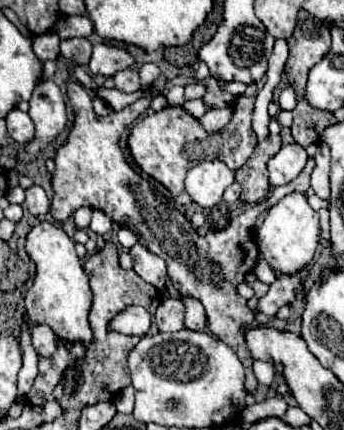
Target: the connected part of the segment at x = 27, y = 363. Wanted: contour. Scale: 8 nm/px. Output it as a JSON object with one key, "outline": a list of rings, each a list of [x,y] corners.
{"outline":[[[22,324],[22,334],[20,334],[20,346],[22,346],[22,370],[18,374],[18,394],[26,396],[28,390],[32,388],[36,376],[38,376],[38,356],[30,344],[30,336],[28,336],[28,326]]]}

